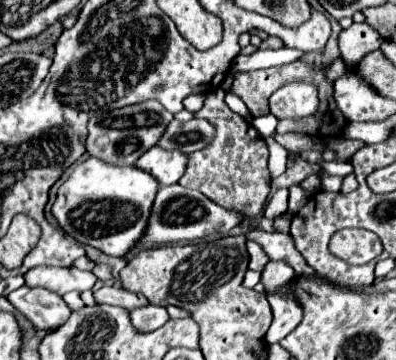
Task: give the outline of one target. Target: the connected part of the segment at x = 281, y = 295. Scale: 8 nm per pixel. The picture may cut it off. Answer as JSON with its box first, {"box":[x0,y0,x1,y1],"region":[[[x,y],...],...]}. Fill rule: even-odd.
{"box":[267,284,301,344],"region":[[[283,284],[277,288],[275,294],[267,294],[269,304],[273,308],[273,322],[267,330],[267,344],[277,344],[281,342],[297,324],[297,320],[301,320],[301,306],[293,304],[293,300],[289,300],[289,286]]]}

